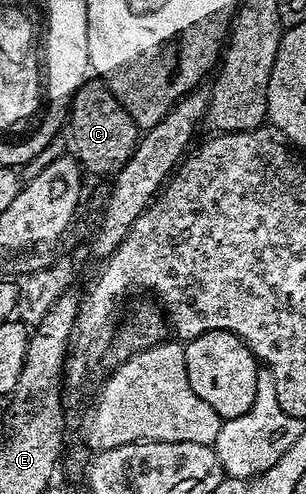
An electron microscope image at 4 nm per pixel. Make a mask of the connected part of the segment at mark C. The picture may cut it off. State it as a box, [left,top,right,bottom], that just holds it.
[69,78,141,176]

